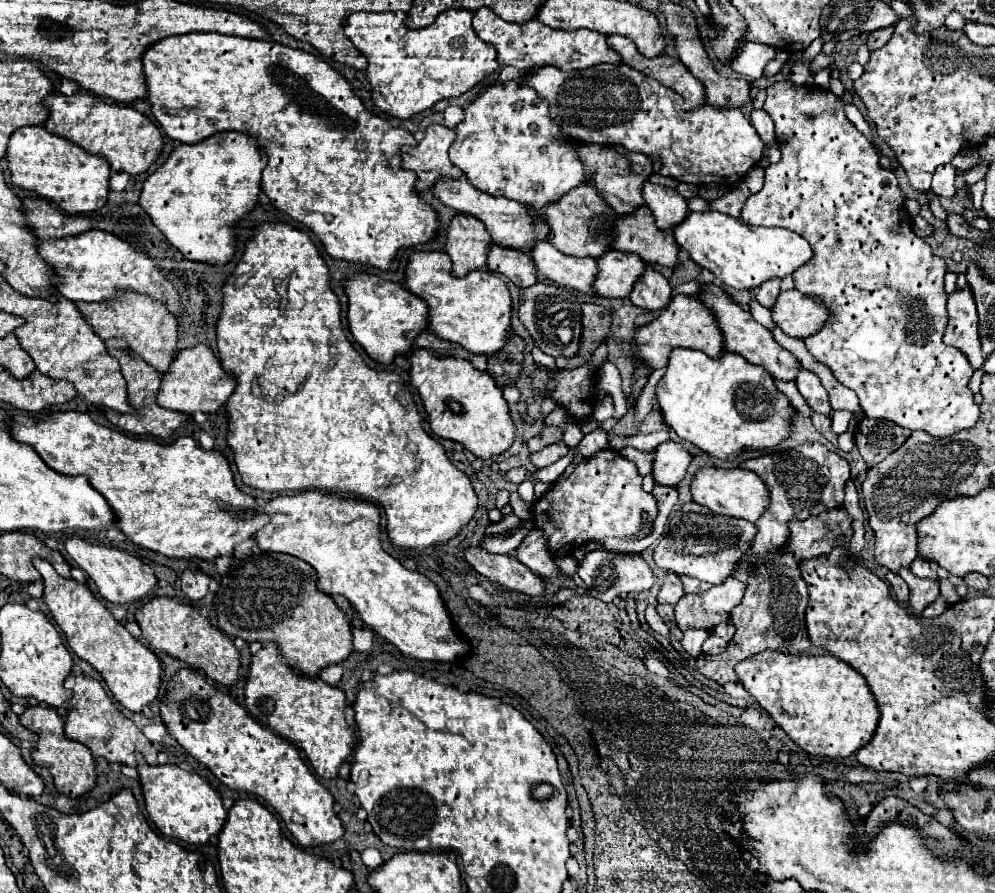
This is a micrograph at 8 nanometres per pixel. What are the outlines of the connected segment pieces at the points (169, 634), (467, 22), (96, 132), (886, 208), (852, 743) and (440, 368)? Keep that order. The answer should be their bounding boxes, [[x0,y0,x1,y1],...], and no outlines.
[[135,596,239,686],[345,8,497,118],[43,92,163,176],[741,80,979,438],[737,650,879,758],[411,350,515,458]]

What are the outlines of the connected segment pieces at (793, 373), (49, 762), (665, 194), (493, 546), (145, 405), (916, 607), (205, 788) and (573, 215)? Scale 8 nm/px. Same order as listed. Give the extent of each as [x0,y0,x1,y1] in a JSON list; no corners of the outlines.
[[699,286,801,382],[21,706,97,798],[643,182,689,230],[483,522,533,554],[103,338,187,440],[897,568,939,614],[137,754,227,844],[541,184,617,260]]

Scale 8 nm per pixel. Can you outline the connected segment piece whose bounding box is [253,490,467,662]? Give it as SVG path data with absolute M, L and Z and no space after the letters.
M305 490L299 494L275 496L265 506L255 508L255 514L261 512L269 516L269 524L253 536L257 546L265 552L283 552L305 560L309 566L315 568L317 588L321 592L331 596L345 596L361 616L363 624L395 644L405 656L429 662L455 662L463 654L467 642L461 640L457 632L453 632L451 616L437 592L437 586L427 576L403 568L395 558L383 552L379 536L381 514L375 504L361 498L341 498L333 492Z

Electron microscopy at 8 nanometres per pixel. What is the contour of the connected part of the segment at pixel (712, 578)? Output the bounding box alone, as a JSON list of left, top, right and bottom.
[653,502,757,584]

